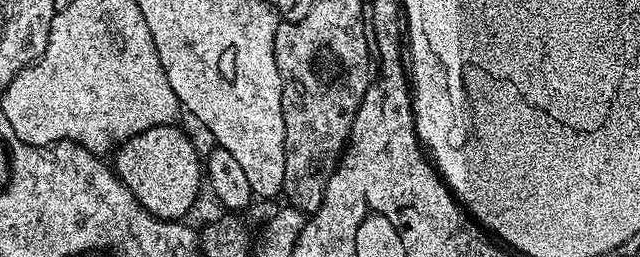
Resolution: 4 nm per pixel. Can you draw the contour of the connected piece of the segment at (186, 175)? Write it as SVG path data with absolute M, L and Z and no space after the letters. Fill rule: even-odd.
M177 123L165 124L164 126L152 126L152 130L144 130L144 134L136 134L129 137L113 153L112 168L119 179L126 184L128 190L135 198L156 218L161 220L181 221L190 212L190 207L198 200L198 191L204 188L204 160L198 157L198 148L178 129Z

